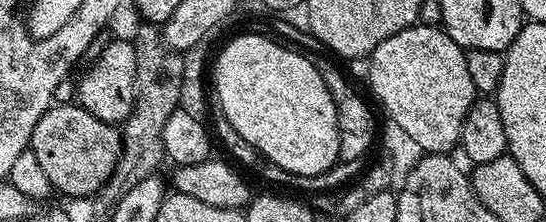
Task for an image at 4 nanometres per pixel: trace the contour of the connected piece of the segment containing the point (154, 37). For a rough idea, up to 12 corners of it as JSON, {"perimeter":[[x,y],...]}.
{"perimeter":[[149,21],[133,35],[136,95],[102,189],[158,174],[179,107],[184,56]]}

